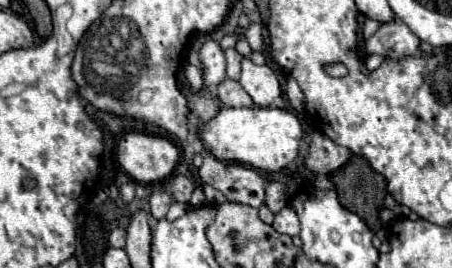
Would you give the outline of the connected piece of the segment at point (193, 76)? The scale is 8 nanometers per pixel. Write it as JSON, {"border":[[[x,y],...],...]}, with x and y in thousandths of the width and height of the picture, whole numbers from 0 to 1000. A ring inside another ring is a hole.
{"border":[[[414,246],[405,276],[409,276],[409,291],[414,291],[414,306],[418,306],[418,321],[423,321],[427,336],[445,336],[449,299],[445,299],[445,261],[440,261],[440,254],[431,254],[431,246]]]}

